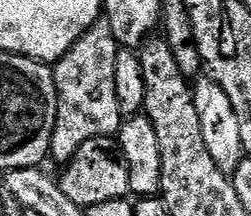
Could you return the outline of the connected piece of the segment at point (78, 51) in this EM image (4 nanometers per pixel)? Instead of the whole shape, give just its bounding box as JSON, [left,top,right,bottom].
[49,21,124,165]

